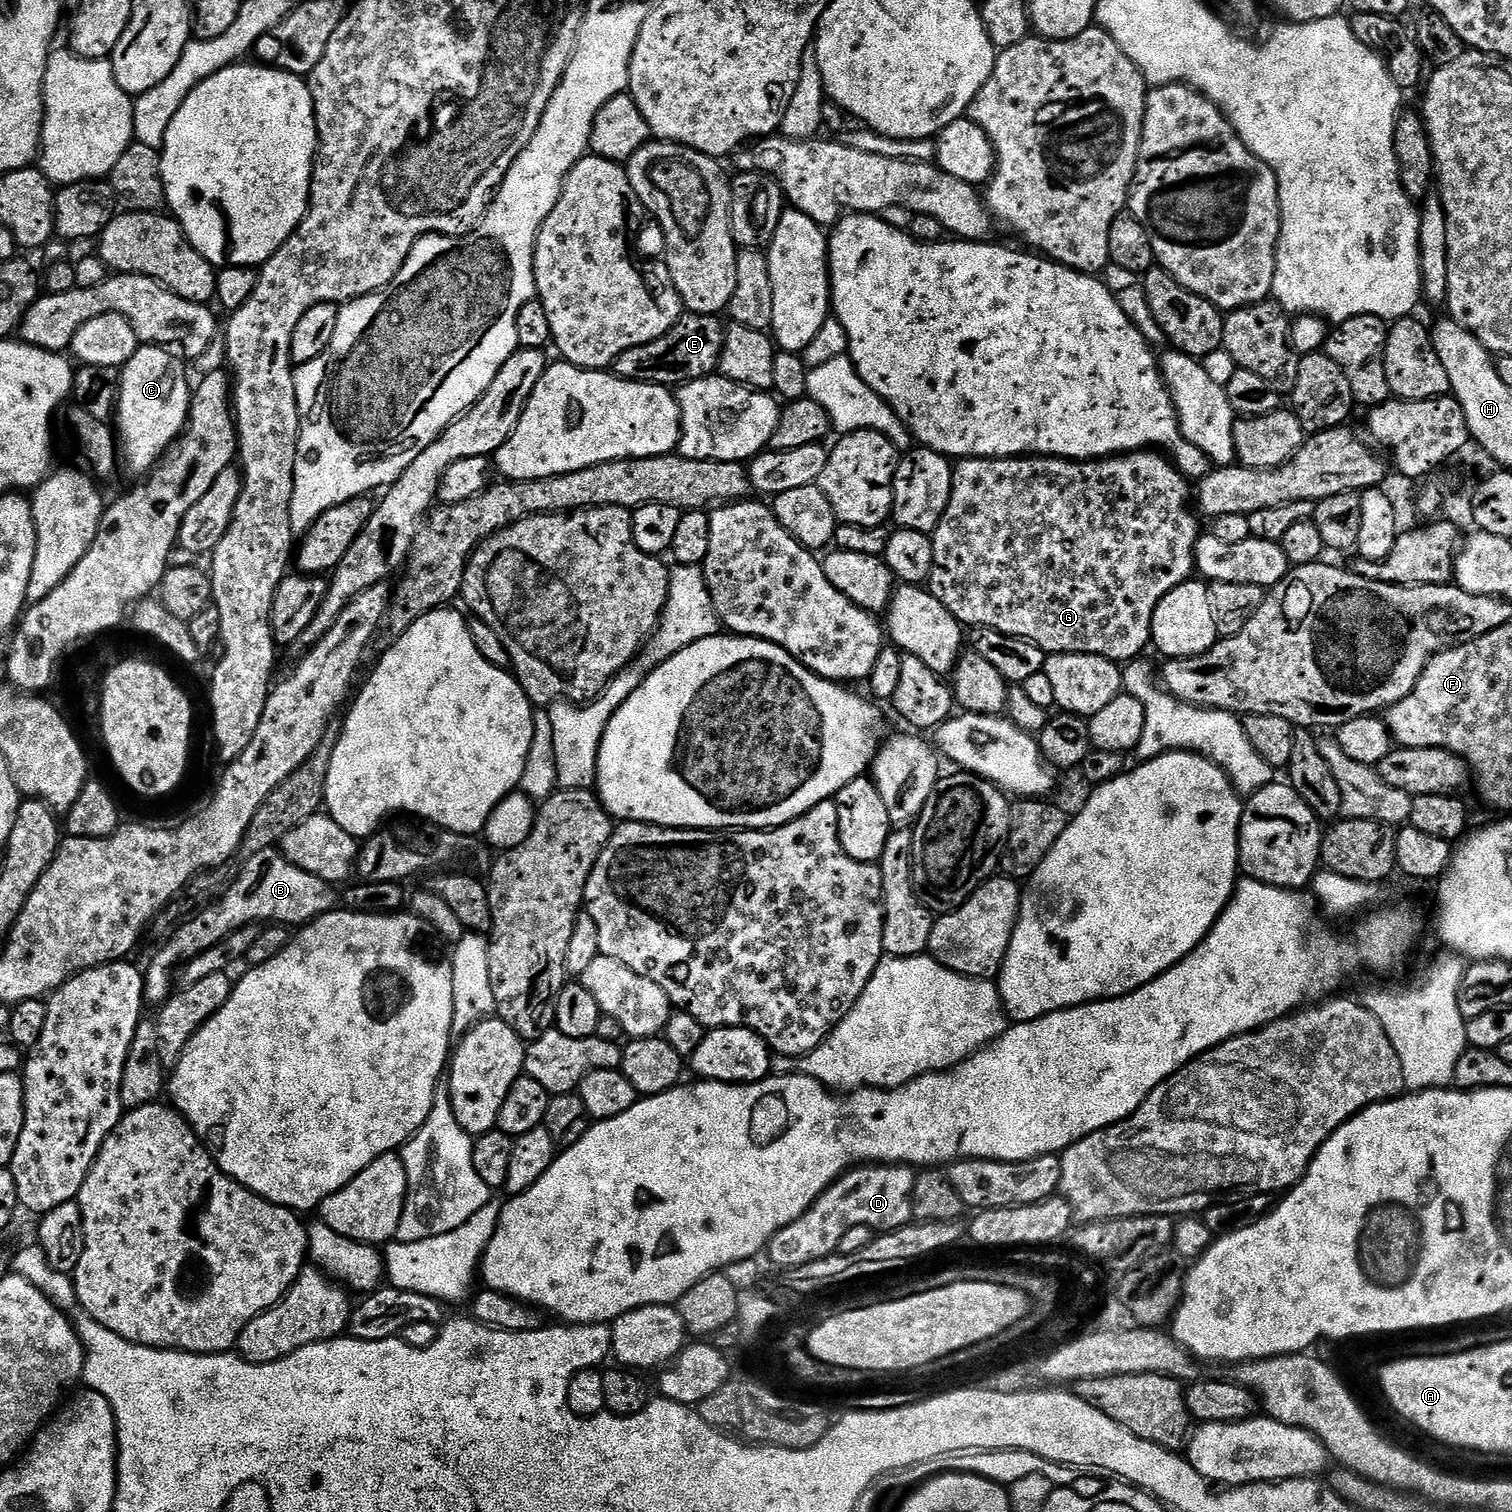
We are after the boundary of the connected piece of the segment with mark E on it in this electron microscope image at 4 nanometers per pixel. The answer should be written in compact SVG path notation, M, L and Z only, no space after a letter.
M685 311L678 322L674 322L674 326L662 334L662 338L654 338L654 342L646 346L634 346L634 350L626 350L626 354L618 357L614 365L615 375L624 380L641 380L643 384L665 386L689 384L692 380L713 375L720 366L726 331L725 321L720 319L719 315L707 316Z

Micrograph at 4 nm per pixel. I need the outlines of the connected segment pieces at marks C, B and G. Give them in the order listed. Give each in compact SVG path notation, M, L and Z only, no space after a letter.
M141 346L120 374L120 400L114 413L118 452L123 463L124 460L128 463L129 470L140 477L155 468L188 423L194 388L191 383L188 385L185 361L168 352L171 351L164 346Z
M276 848L262 850L262 854L247 857L243 863L244 869L241 870L240 877L225 890L224 897L221 900L214 901L209 908L202 909L188 922L184 923L183 921L163 943L165 945L162 950L153 956L148 968L145 967L144 999L149 1005L159 1006L172 995L174 991L172 980L175 970L177 973L177 970L183 964L188 963L202 952L218 946L218 942L226 939L231 932L237 932L239 928L259 924L264 926L293 926L292 924L303 926L312 923L313 920L317 920L320 916L324 916L337 907L338 892L333 885L327 884L325 880L314 874L306 874L306 870L294 866L284 857L284 853Z
M1141 450L1139 452L1129 452L1118 456L1086 461L1063 460L1060 456L1009 456L1007 460L983 460L982 458L970 456L961 459L952 469L952 497L948 503L947 512L944 513L944 517L940 520L940 527L936 529L932 536L934 566L932 567L932 575L930 577L930 590L934 594L934 598L938 598L938 602L942 602L942 606L946 606L946 610L950 610L950 614L954 614L954 618L965 626L993 628L1002 634L1021 636L1023 640L1029 640L1031 644L1037 644L1045 654L1085 652L1091 656L1105 656L1107 660L1131 662L1143 653L1140 651L1144 647L1149 647L1152 644L1152 619L1154 618L1154 610L1158 606L1158 602L1162 602L1162 598L1166 598L1166 594L1170 594L1170 590L1174 590L1178 586L1182 586L1187 580L1193 579L1196 572L1196 544L1200 541L1202 535L1199 522L1201 523L1197 513L1190 507L1190 481L1188 477L1176 467L1175 463L1167 455L1161 454L1156 450Z

